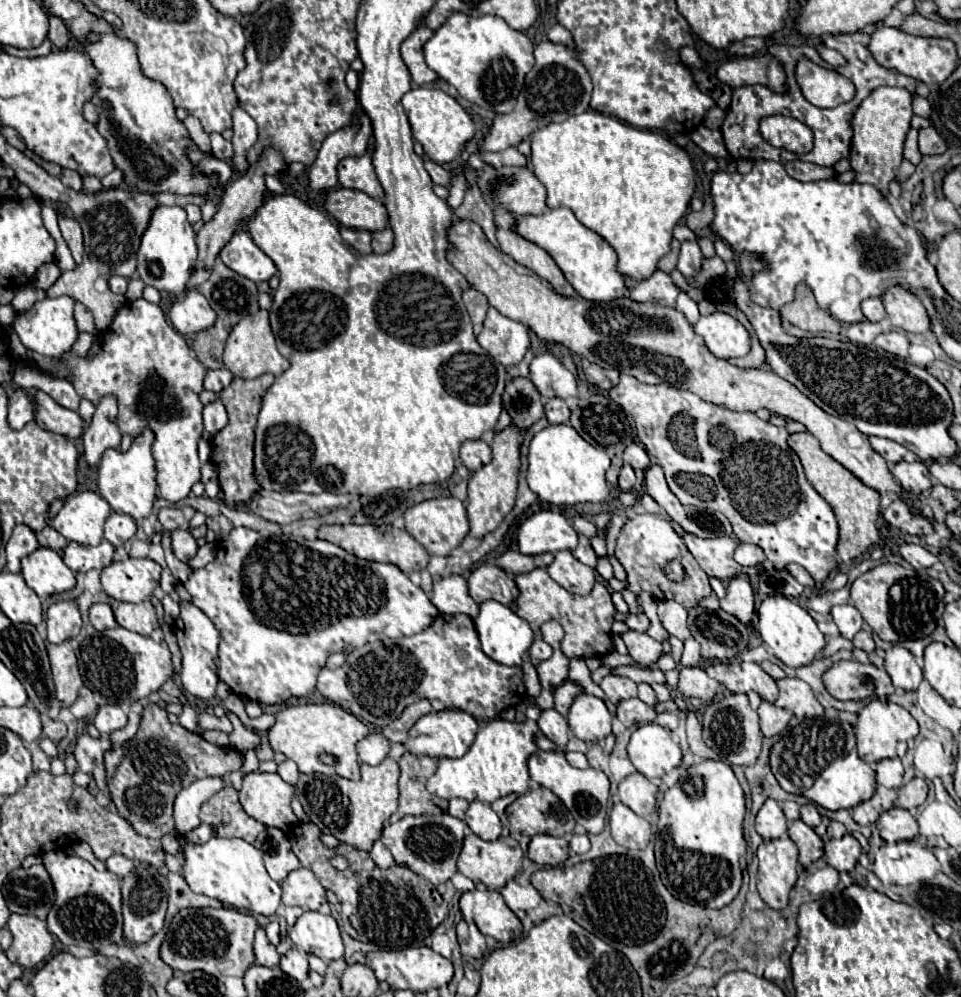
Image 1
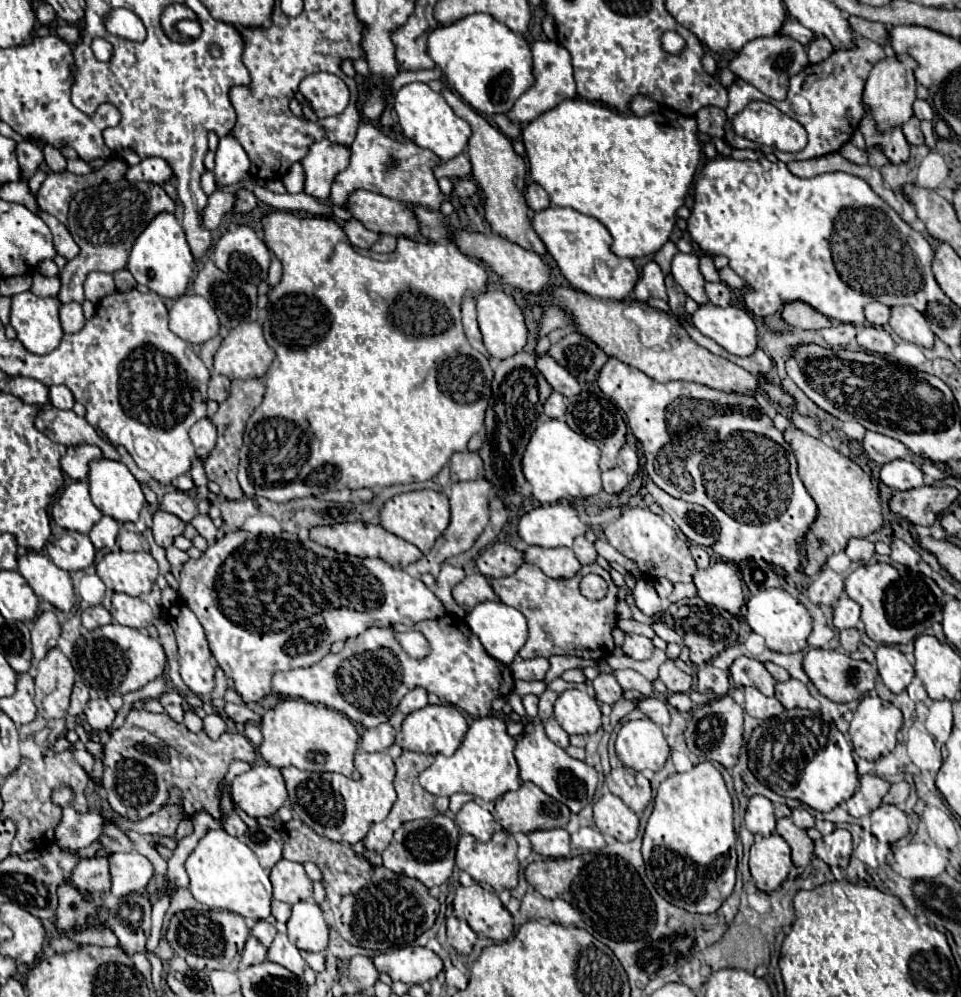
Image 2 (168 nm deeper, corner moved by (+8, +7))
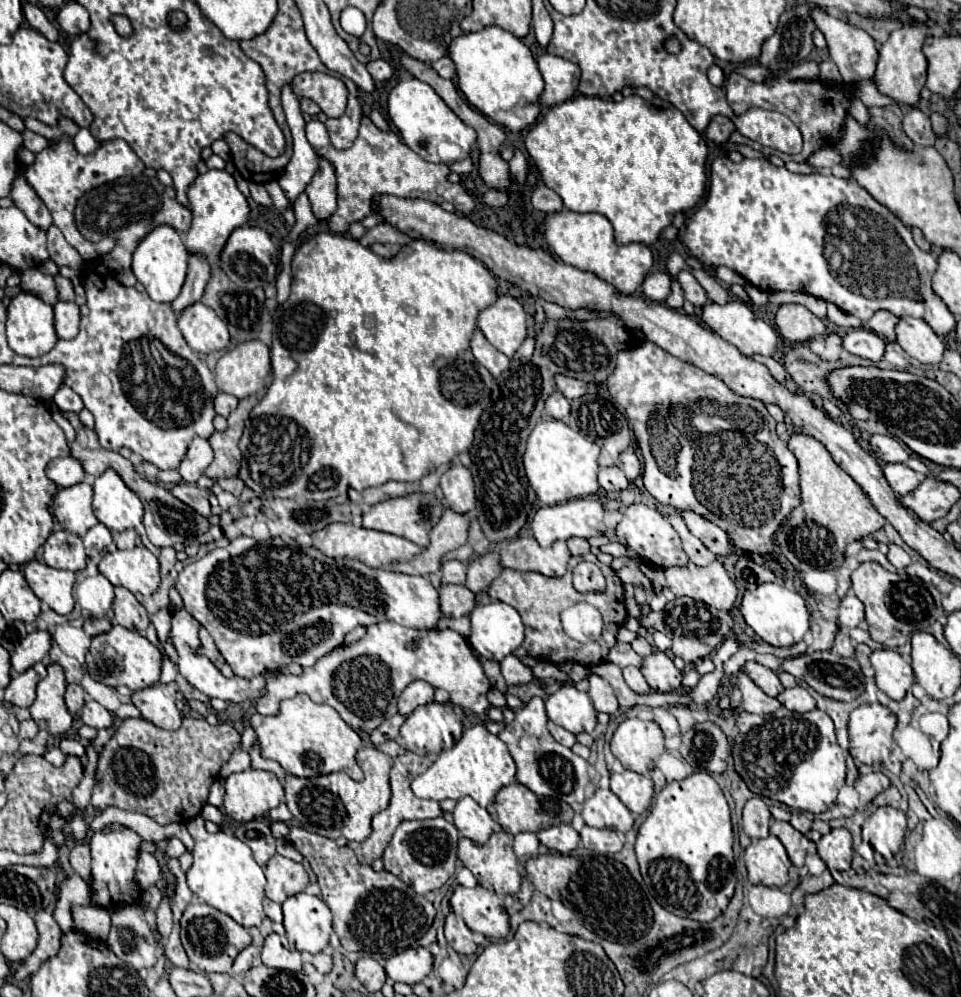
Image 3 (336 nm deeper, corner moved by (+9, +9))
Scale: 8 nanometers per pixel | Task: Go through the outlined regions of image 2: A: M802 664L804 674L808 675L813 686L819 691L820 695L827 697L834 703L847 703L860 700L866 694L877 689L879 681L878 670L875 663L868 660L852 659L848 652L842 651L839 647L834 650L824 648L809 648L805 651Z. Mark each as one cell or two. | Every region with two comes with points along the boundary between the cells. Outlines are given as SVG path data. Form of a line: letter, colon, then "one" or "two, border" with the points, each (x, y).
A: one

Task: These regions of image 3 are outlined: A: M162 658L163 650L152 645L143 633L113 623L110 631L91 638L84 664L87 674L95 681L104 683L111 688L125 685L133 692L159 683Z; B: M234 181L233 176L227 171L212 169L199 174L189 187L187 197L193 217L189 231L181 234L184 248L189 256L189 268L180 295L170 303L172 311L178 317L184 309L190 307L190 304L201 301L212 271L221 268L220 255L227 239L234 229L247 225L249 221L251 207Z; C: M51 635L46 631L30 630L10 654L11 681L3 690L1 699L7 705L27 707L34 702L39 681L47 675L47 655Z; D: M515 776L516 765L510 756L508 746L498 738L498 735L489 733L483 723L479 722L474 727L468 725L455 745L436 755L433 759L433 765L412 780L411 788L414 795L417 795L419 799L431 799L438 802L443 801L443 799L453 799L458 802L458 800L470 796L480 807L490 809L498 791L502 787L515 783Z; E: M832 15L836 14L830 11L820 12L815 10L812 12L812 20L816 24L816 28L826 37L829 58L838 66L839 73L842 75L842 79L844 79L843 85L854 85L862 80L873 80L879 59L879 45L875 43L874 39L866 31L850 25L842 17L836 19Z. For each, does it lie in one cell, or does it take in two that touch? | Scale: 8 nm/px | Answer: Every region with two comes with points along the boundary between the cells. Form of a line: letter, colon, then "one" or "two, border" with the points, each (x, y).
A: one
B: two, border (189, 256), (192, 254), (201, 256), (211, 271)
C: two, border (45, 661), (38, 661), (26, 670), (12, 673)
D: one
E: one

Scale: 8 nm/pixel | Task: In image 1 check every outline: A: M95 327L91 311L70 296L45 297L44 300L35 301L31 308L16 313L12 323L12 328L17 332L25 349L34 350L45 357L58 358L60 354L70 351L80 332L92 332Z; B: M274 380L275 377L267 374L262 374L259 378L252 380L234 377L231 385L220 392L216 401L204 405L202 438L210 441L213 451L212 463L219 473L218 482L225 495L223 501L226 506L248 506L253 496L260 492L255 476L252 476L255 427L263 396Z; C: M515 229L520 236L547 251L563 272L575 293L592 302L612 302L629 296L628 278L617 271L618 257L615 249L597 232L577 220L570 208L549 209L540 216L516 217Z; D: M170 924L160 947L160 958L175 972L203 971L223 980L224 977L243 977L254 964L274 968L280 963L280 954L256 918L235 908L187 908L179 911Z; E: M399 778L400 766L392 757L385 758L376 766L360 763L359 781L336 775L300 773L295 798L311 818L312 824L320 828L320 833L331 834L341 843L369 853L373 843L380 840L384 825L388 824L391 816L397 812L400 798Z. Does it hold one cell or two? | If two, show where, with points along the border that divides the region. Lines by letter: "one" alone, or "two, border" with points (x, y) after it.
A: two, border (76, 302), (73, 307), (73, 318), (76, 329), (79, 332)
B: two, border (218, 397), (226, 412), (228, 421), (209, 440)
C: one
D: two, border (259, 928), (253, 935), (252, 951), (254, 963)
E: one

